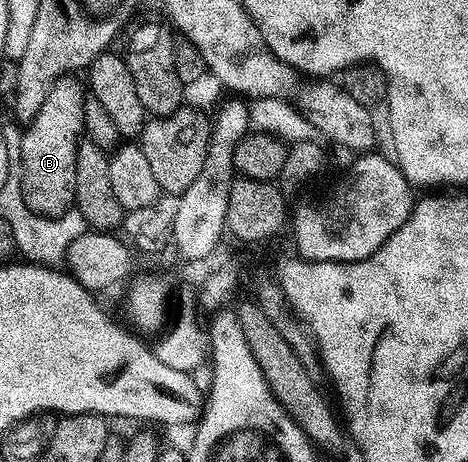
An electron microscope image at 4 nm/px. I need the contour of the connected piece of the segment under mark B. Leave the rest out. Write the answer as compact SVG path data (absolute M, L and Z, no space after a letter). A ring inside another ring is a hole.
M72 74L62 75L53 82L49 88L43 105L39 105L39 113L24 128L25 136L21 139L21 199L28 210L36 215L52 217L61 215L64 211L74 206L73 194L75 193L75 157L77 145L85 129L83 109L87 98L86 88Z

